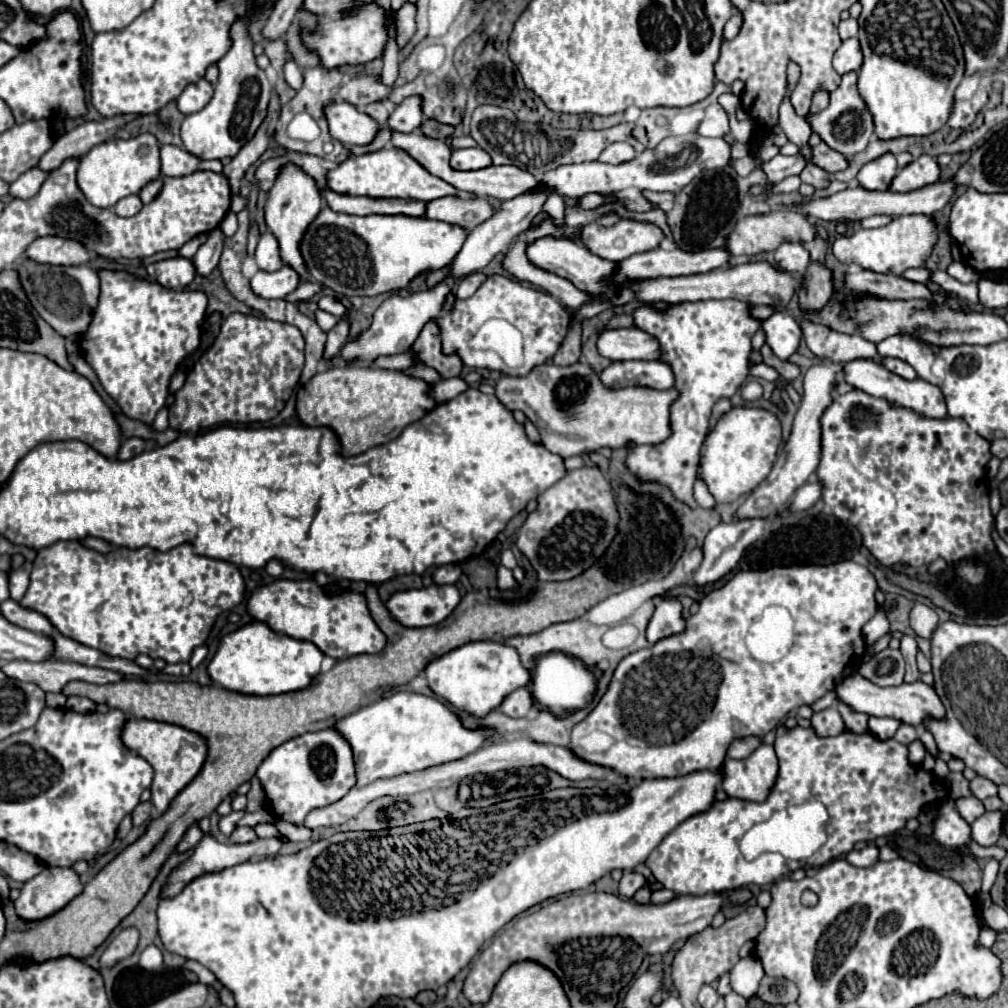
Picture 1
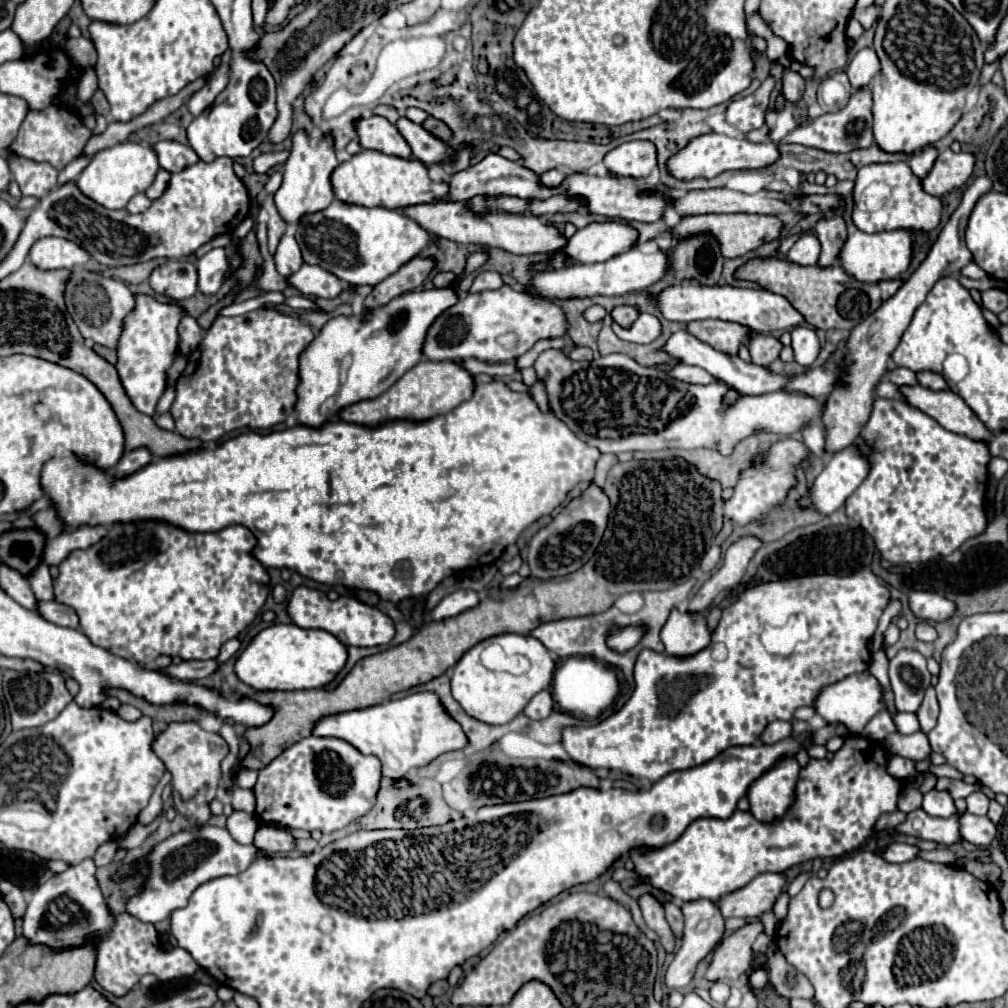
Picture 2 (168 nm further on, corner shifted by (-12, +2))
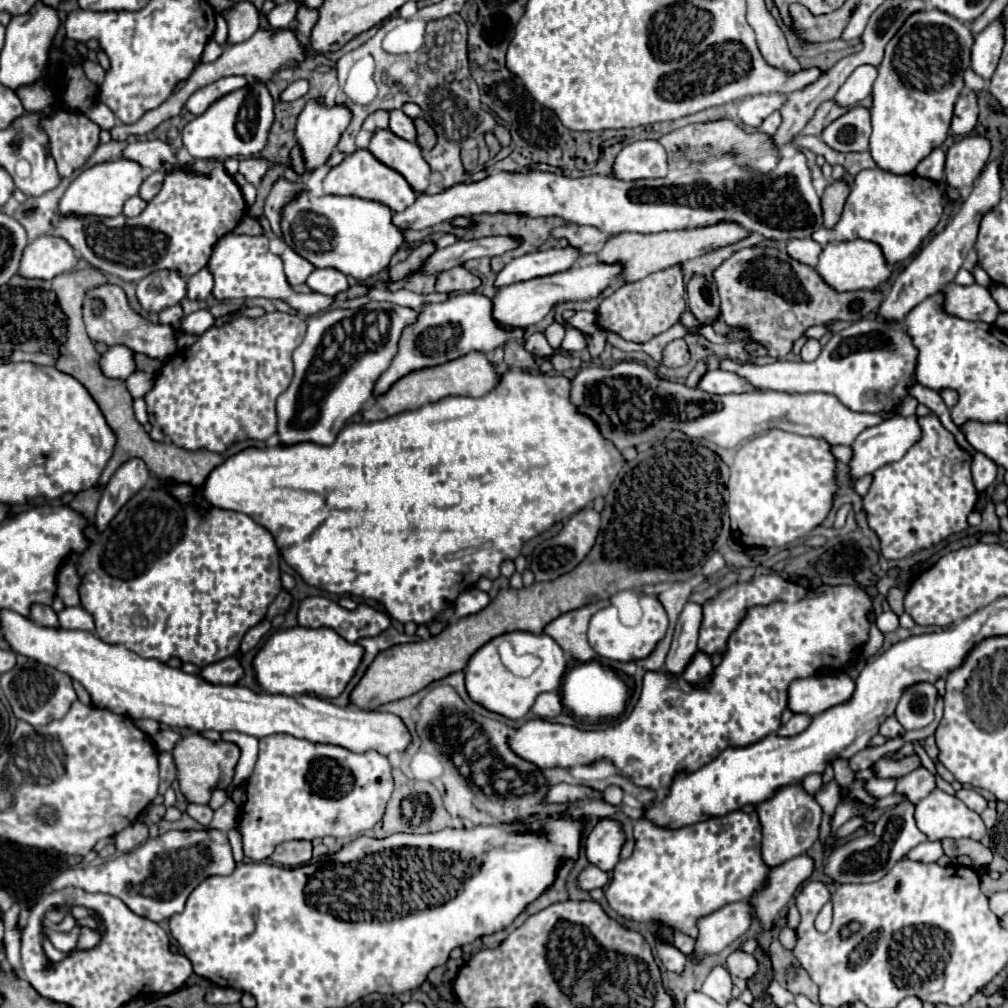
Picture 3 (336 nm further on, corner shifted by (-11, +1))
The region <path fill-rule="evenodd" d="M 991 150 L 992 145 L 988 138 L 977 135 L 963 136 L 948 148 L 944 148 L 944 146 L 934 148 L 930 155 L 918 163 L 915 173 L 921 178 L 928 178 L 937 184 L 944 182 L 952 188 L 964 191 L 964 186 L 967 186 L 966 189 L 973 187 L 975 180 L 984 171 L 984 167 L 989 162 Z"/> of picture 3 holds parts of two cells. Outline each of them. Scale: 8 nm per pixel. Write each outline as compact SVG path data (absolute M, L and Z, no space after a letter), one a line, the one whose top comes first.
M967 135L946 148L944 184L964 191L973 187L989 162L992 145L988 138Z
M934 148L930 155L918 163L915 173L921 178L928 178L937 184L942 184L945 179L946 148Z

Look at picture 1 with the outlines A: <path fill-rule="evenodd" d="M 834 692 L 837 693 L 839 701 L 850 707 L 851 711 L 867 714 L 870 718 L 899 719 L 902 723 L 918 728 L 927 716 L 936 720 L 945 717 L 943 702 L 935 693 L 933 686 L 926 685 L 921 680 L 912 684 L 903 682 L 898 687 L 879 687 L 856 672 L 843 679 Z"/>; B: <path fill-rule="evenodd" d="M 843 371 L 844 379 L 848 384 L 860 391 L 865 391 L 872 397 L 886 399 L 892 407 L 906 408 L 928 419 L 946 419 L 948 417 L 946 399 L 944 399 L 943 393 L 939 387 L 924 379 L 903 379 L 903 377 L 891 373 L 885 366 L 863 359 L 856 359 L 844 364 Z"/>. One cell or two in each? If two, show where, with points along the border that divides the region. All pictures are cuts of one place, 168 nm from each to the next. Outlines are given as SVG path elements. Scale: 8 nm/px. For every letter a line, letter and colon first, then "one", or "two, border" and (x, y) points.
A: one
B: one

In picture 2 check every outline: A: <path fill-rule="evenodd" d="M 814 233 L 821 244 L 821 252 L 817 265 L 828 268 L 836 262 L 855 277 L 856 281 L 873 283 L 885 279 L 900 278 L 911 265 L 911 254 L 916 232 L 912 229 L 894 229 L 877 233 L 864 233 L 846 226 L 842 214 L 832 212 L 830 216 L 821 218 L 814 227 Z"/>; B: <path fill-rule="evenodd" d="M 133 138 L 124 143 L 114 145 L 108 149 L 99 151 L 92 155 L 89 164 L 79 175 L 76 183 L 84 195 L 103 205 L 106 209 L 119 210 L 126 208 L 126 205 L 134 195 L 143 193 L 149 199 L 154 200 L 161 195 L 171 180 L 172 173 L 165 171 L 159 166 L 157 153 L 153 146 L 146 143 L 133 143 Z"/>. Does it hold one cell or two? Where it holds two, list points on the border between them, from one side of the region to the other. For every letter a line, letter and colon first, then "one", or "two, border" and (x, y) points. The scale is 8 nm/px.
A: two, border (849, 230), (838, 255), (838, 261)
B: two, border (161, 168), (156, 173), (152, 183), (144, 191), (144, 194)

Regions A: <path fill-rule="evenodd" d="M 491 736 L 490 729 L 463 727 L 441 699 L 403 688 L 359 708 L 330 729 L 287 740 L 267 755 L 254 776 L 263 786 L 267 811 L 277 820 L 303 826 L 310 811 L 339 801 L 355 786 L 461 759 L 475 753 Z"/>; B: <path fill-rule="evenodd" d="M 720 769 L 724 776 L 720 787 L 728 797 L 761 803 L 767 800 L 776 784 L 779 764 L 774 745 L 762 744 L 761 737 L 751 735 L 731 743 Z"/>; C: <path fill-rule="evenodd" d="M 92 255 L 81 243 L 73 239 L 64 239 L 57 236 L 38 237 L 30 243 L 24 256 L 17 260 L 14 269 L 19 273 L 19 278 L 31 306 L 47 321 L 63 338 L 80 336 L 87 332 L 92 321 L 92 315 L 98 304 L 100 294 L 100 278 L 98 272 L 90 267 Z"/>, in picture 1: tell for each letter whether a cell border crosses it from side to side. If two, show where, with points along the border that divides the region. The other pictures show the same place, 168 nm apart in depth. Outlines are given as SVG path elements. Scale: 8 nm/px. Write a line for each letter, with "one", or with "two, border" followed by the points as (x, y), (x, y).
A: two, border (331, 728), (334, 728), (350, 746), (355, 766), (356, 785)
B: two, border (761, 743), (743, 758), (726, 758)
C: two, border (23, 257), (26, 256), (43, 264), (89, 264)

